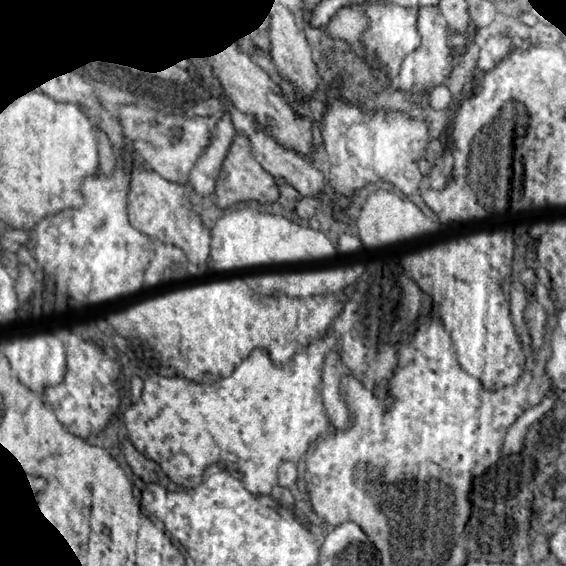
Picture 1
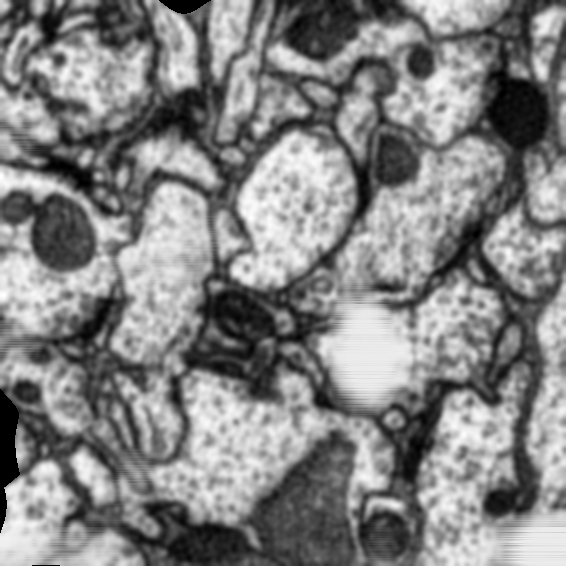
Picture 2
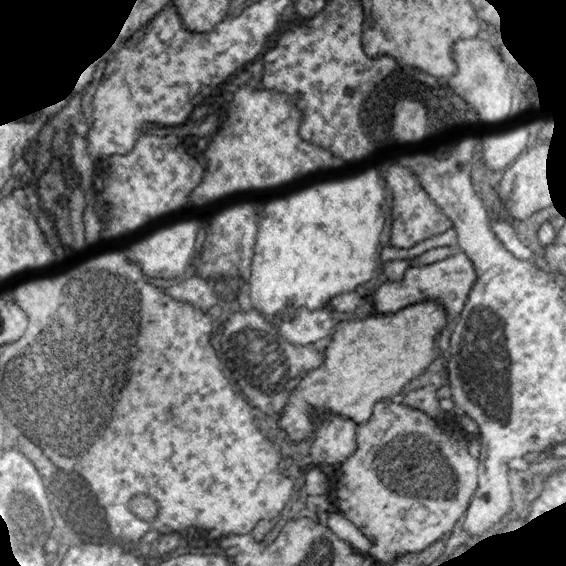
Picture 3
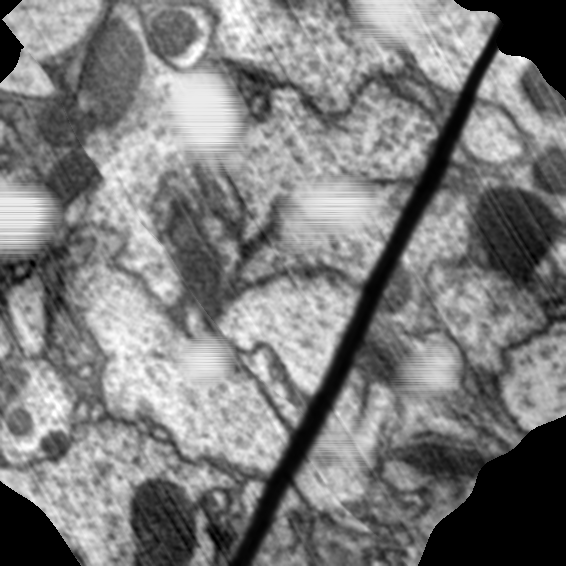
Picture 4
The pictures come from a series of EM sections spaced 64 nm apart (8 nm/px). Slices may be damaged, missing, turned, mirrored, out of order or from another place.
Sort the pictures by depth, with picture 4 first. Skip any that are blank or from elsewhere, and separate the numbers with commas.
4, 1, 2, 3

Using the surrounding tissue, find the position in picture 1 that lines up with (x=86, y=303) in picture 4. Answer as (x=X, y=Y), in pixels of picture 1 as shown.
(x=511, y=349)

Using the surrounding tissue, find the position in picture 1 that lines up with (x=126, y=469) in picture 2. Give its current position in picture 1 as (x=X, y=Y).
(x=539, y=368)

